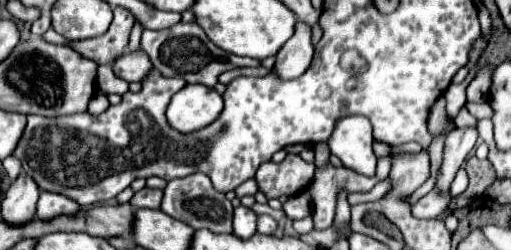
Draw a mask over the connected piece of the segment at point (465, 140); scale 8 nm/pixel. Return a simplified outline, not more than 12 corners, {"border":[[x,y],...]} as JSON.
{"border":[[477,127],[449,133],[439,189],[449,189],[455,173],[475,147]]}

